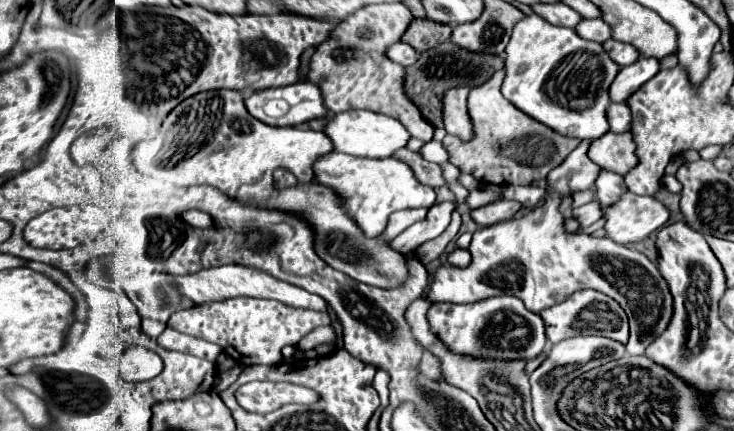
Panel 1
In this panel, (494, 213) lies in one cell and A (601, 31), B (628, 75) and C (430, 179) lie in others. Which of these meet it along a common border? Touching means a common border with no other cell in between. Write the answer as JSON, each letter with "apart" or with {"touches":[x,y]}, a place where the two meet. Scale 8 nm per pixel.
{"A":"apart","B":"apart","C":"apart"}

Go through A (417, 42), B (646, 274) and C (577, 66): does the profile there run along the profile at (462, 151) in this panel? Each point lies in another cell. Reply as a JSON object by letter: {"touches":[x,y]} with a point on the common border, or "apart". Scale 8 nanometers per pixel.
{"A":"apart","B":{"touches":[561,161]},"C":{"touches":[530,115]}}

